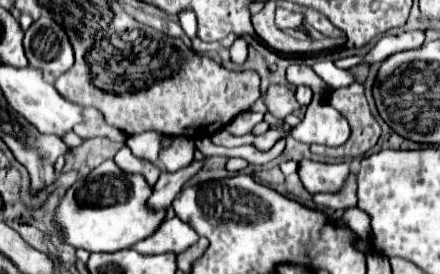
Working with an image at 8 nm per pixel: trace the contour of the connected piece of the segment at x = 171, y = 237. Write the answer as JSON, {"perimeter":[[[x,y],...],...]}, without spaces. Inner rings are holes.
{"perimeter":[[[172,218],[172,220],[164,220],[158,230],[140,240],[136,246],[138,252],[184,252],[190,246],[194,246],[198,242],[198,234],[194,232],[194,228],[190,228],[190,224],[182,222],[180,218]]]}

